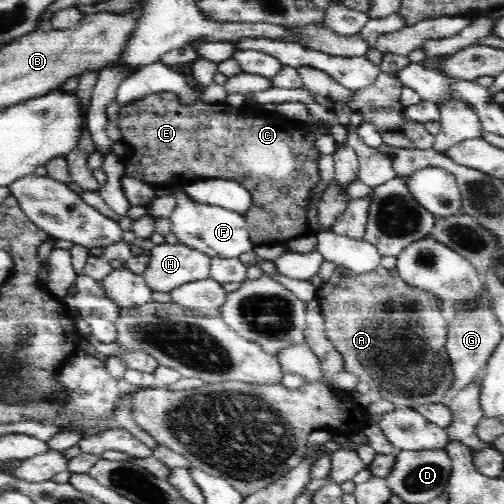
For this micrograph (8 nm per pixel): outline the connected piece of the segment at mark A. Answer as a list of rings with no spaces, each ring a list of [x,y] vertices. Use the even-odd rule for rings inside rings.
[[[380,265],[376,270],[372,270],[372,272],[358,274],[344,266],[337,266],[335,272],[331,275],[328,281],[321,284],[316,290],[315,298],[316,301],[320,303],[320,310],[322,311],[325,323],[326,336],[332,341],[332,346],[336,348],[336,351],[340,353],[340,356],[344,357],[344,370],[346,372],[355,374],[360,381],[365,382],[373,391],[378,392],[378,390],[382,388],[382,392],[390,394],[390,402],[394,404],[395,408],[402,408],[405,406],[414,408],[414,406],[424,404],[447,402],[449,397],[447,393],[452,386],[452,380],[454,380],[452,363],[450,363],[450,357],[448,357],[448,353],[446,353],[449,322],[447,322],[442,316],[440,299],[436,298],[432,292],[424,292],[424,289],[408,285],[406,281],[400,278],[396,268],[394,268],[394,270],[386,270],[386,268],[383,268]]]

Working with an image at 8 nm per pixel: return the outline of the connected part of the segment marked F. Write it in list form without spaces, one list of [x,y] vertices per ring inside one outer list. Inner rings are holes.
[[[180,192],[176,196],[178,204],[170,216],[170,229],[178,237],[179,244],[184,244],[212,258],[236,258],[253,250],[254,245],[250,241],[248,225],[242,213],[227,210],[222,206],[195,202],[184,196],[184,193]]]

